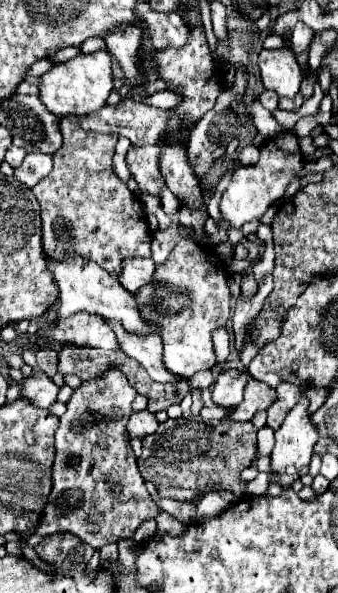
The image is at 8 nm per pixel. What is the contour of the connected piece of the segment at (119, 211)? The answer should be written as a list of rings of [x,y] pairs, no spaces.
[[[60,117],[60,131],[64,137],[62,147],[54,153],[54,169],[46,175],[32,191],[40,201],[42,215],[42,247],[46,257],[54,261],[66,261],[70,255],[78,255],[84,261],[94,261],[110,275],[120,277],[122,261],[130,257],[150,257],[152,231],[146,221],[144,205],[140,199],[128,189],[124,181],[120,181],[112,171],[114,147],[118,143],[116,133],[98,133],[86,131],[80,127],[78,117]]]

